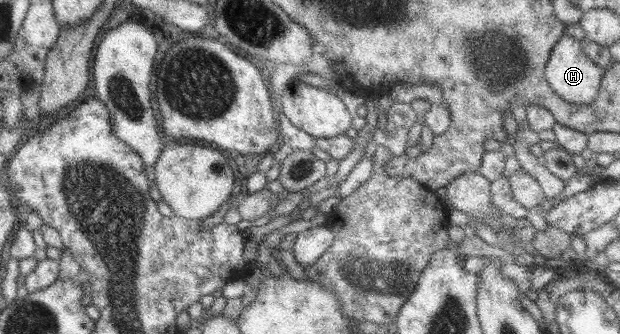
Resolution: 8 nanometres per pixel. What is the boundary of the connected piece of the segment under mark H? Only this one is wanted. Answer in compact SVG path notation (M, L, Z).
M562 33L558 41L554 43L548 60L546 61L543 76L552 92L573 105L590 105L598 87L601 84L603 70L590 60L589 56L580 48L580 41L572 39L566 33Z

